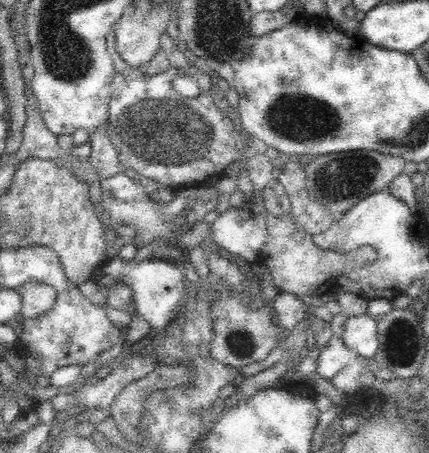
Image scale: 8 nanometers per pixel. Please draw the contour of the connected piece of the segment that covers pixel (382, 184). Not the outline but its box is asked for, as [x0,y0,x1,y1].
[305,151,406,217]

